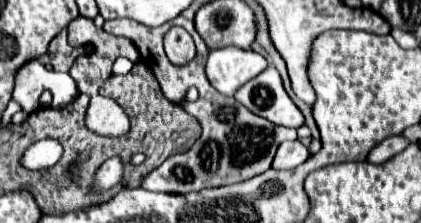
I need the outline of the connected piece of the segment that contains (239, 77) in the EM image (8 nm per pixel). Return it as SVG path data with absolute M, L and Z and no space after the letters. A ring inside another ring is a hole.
M226 46L210 50L206 60L208 82L224 96L234 92L248 80L258 76L268 66L266 58L254 50L242 50L238 46Z

